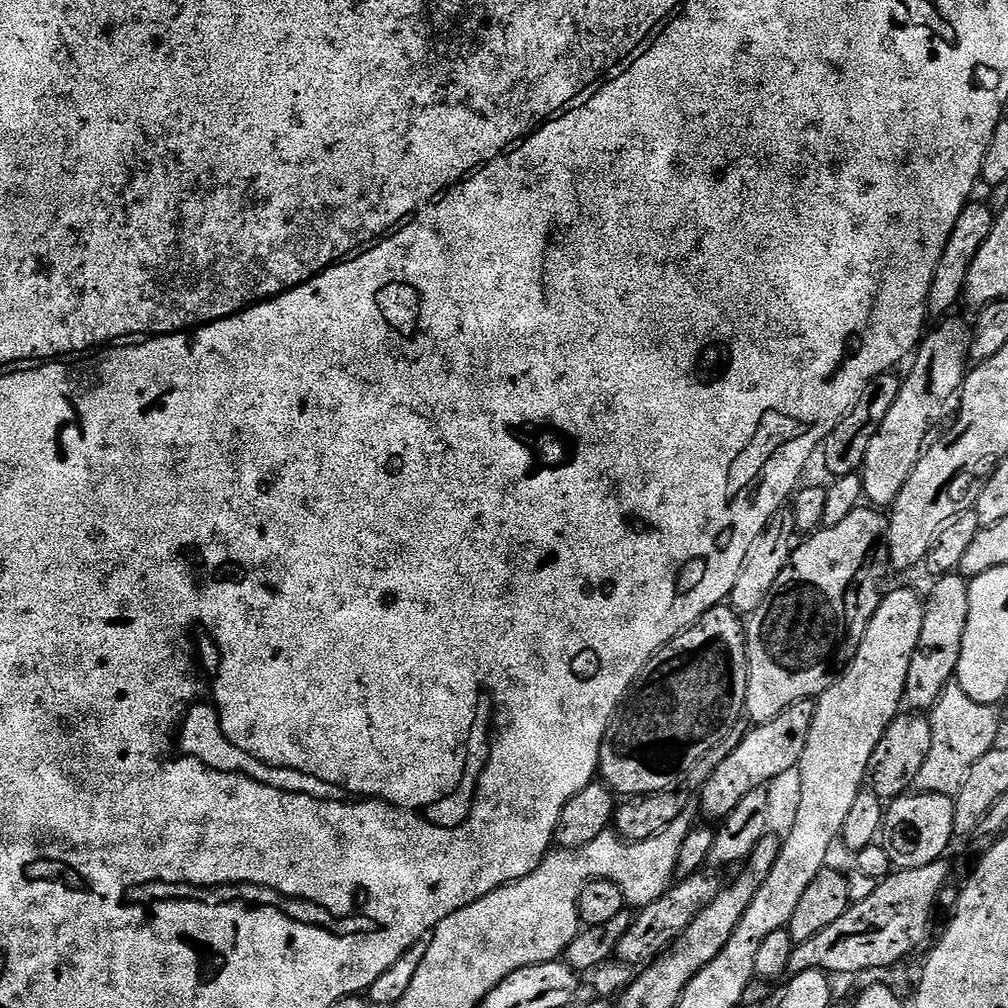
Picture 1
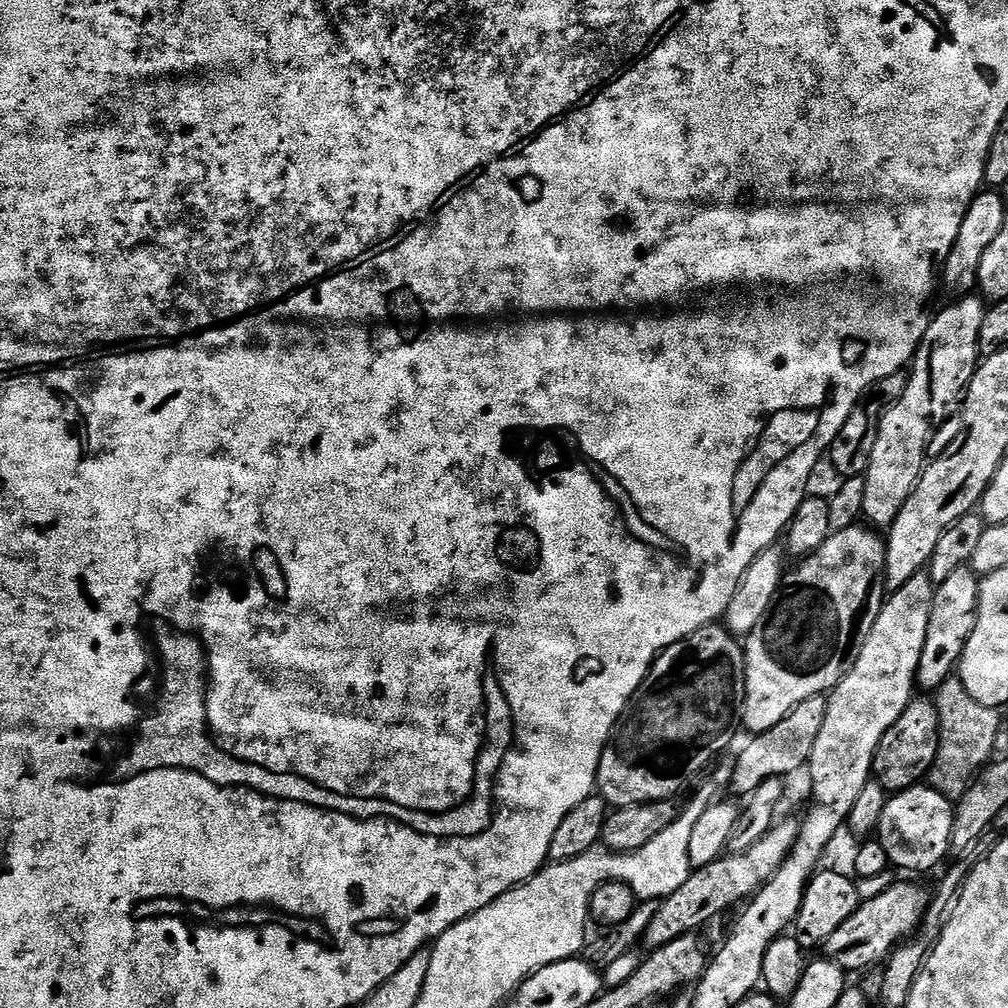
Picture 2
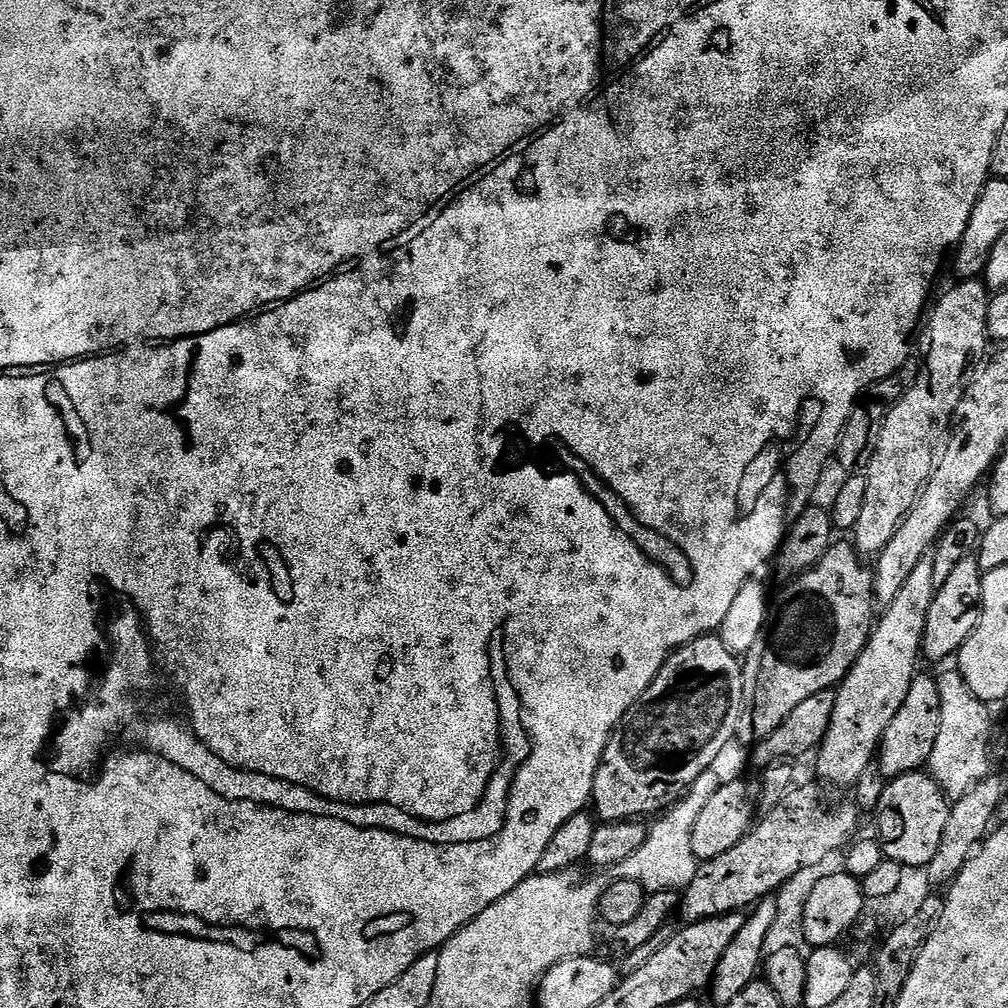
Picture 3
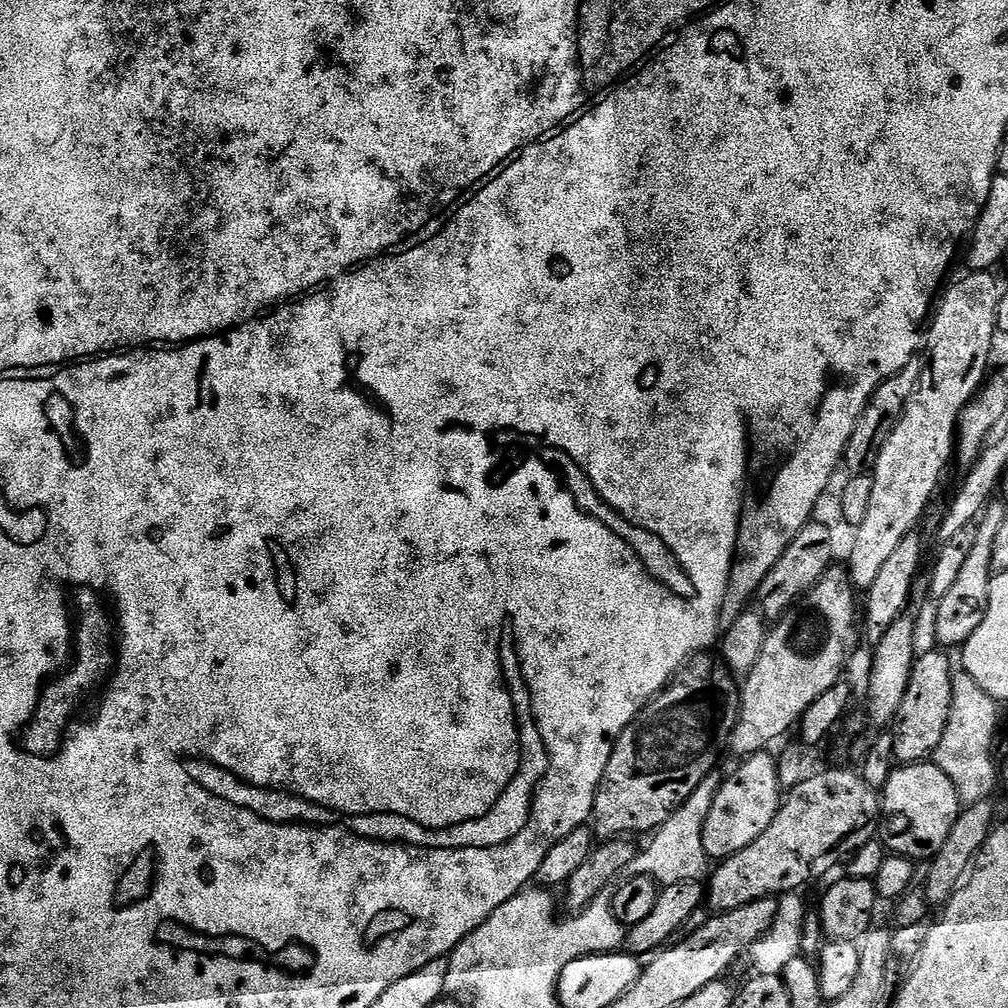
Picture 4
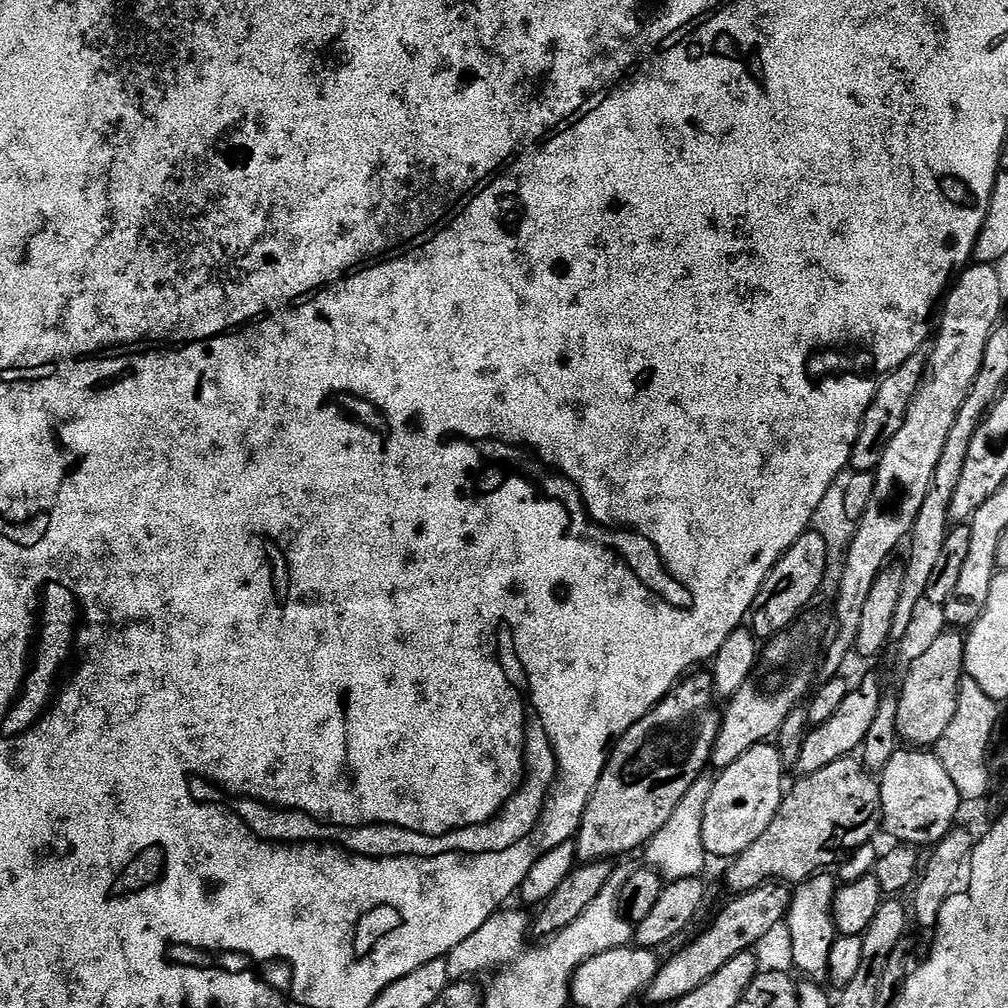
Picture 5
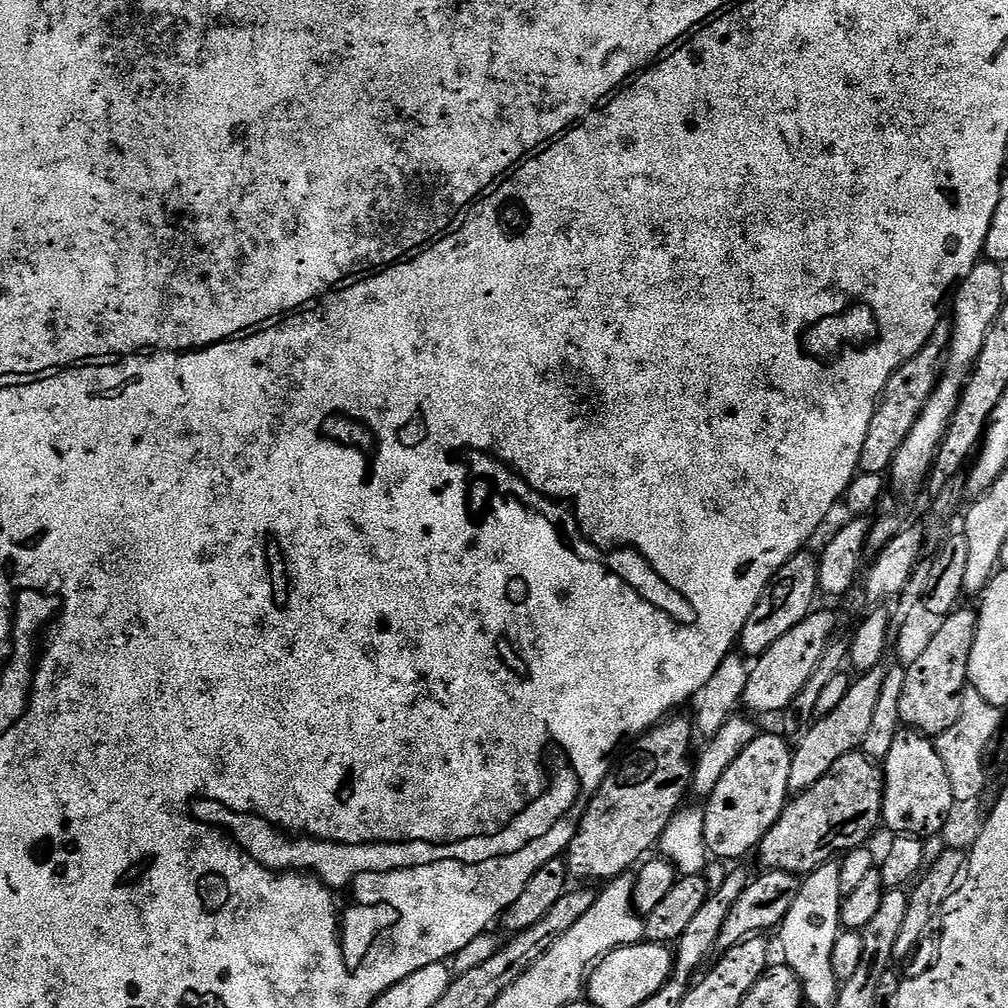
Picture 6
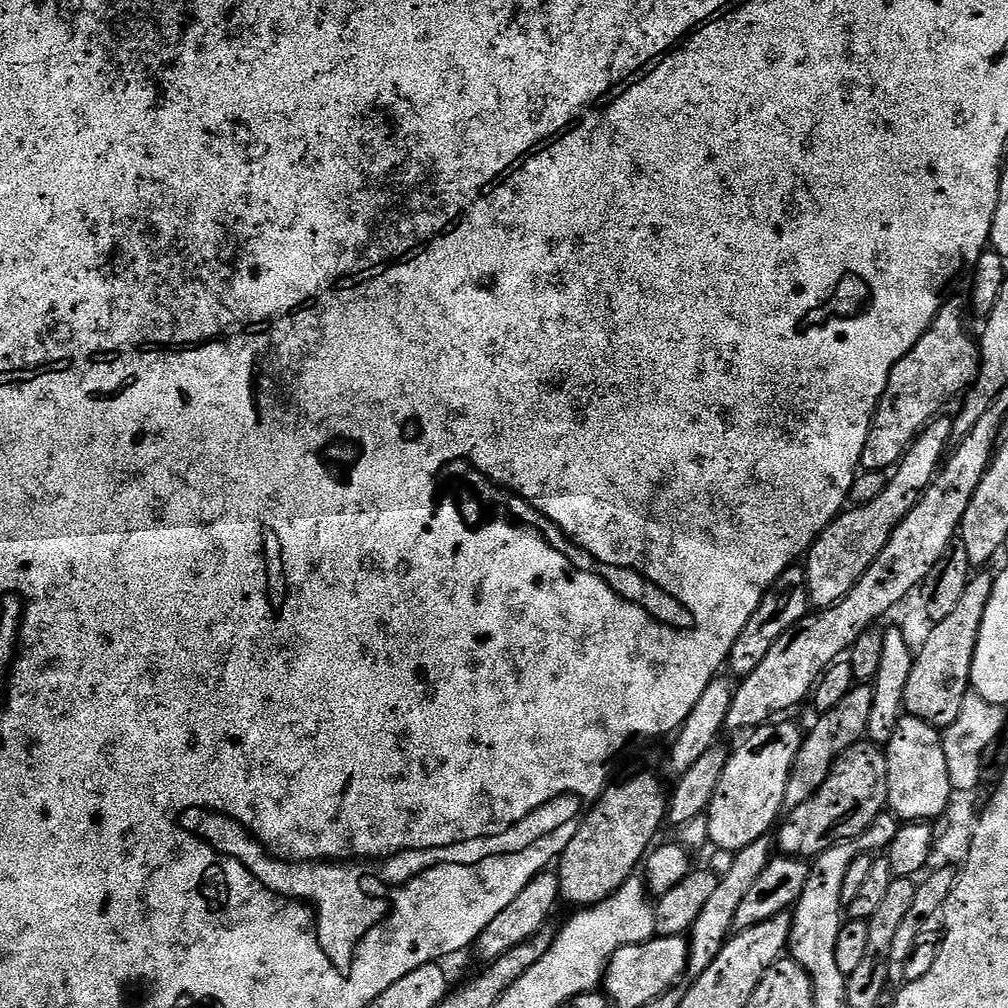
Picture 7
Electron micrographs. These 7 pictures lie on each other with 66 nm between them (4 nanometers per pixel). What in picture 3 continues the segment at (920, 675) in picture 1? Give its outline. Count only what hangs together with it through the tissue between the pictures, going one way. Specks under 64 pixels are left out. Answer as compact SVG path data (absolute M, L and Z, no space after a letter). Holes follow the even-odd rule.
M969 558L958 562L958 567L946 578L946 583L936 589L934 602L930 602L930 614L926 614L924 627L923 659L933 660L940 664L959 653L960 648L974 634L980 621L980 605L982 603L982 586L984 577L980 571L979 559Z

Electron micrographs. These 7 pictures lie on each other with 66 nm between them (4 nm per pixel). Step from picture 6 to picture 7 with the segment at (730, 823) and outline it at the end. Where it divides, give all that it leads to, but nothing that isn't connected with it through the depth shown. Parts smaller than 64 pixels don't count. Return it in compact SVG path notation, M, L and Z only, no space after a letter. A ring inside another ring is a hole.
M769 722L755 729L747 737L749 740L737 752L729 755L718 782L718 790L714 790L714 798L706 813L708 839L713 849L721 848L727 854L735 854L750 846L750 842L758 842L758 838L769 835L781 819L786 782L805 733L799 723L780 723L784 722Z

